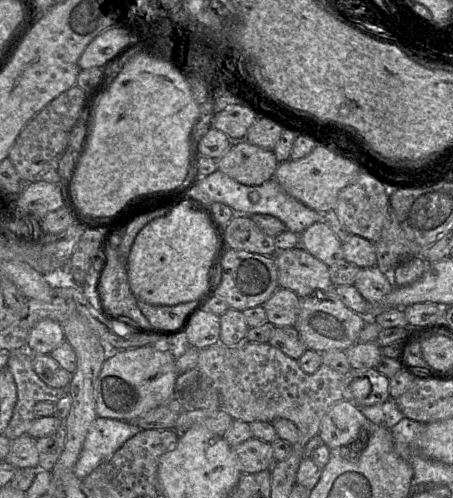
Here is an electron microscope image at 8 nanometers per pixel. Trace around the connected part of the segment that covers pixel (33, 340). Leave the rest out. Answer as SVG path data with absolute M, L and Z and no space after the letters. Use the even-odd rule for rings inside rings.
M52 319L40 320L31 330L27 350L30 354L50 354L65 340L61 324Z

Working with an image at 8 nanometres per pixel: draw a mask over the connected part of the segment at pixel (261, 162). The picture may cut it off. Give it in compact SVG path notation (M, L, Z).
M232 141L229 150L217 160L218 170L248 186L261 185L273 178L278 165L273 150L248 141Z

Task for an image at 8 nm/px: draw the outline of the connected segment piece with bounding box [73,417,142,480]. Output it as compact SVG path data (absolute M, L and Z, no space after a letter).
M97 417L89 428L82 452L73 469L74 474L84 480L102 463L109 461L126 441L141 430L128 421Z

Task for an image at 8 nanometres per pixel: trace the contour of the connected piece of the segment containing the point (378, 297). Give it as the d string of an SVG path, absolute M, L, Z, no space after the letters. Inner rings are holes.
M377 266L360 268L354 286L370 305L377 305L395 287L390 275L384 274Z

